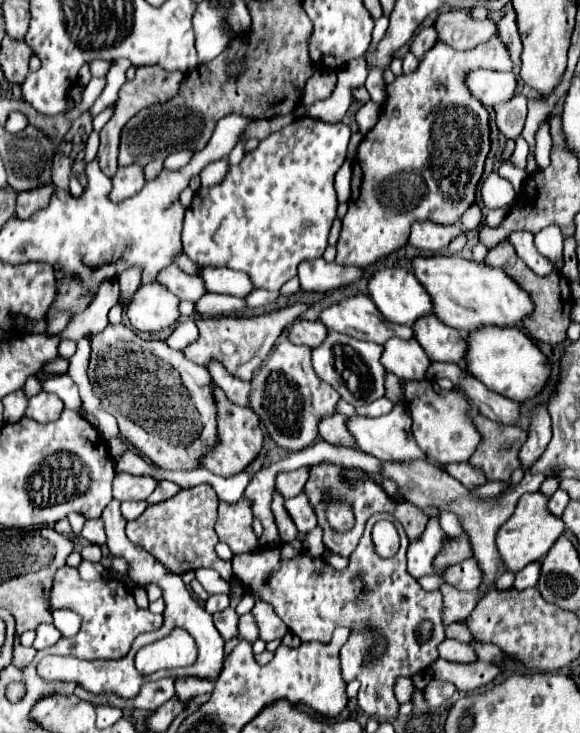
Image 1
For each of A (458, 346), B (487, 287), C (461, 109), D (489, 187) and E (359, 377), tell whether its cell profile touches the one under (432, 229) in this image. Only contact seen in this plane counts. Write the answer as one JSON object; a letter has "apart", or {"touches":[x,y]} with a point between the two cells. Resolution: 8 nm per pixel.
{"A":"apart","B":{"touches":[432,253]},"C":{"touches":[431,221]},"D":"apart","E":"apart"}

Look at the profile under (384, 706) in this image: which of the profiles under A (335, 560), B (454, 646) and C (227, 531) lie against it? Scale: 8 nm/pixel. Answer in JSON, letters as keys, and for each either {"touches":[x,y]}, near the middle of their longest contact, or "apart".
{"A":{"touches":[334,567]},"B":{"touches":[436,647]},"C":{"touches":[247,552]}}

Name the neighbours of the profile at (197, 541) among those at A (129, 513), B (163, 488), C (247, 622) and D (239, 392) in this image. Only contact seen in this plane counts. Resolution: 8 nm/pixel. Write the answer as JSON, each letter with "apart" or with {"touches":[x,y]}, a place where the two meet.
{"A":{"touches":[138,516]},"B":{"touches":[166,499]},"C":"apart","D":"apart"}

